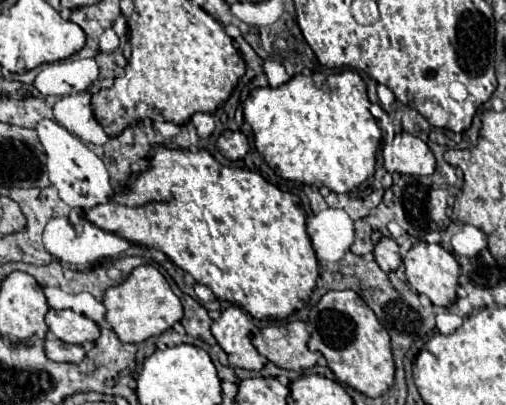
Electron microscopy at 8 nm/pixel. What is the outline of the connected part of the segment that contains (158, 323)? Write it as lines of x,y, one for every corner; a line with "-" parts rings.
151,264
137,266
125,282
113,288
107,288
103,294
103,304
107,308
105,320
115,330
119,340
129,342
129,344
139,344
151,336
163,334
183,316
179,298
171,292
163,274

